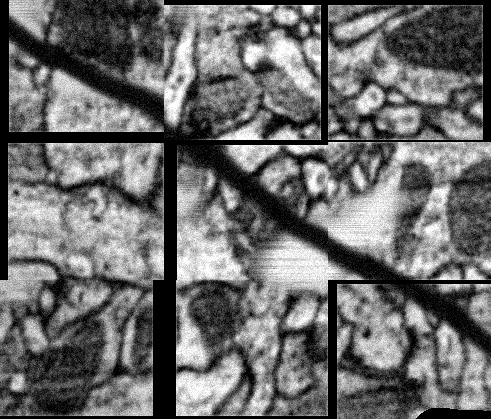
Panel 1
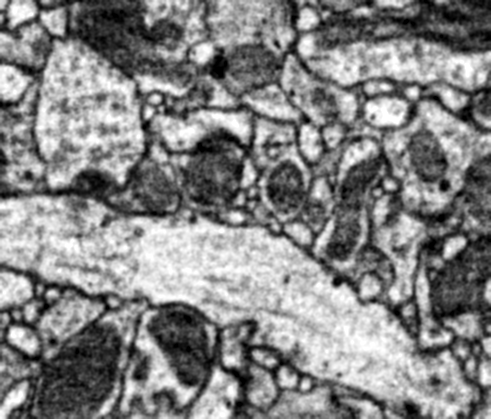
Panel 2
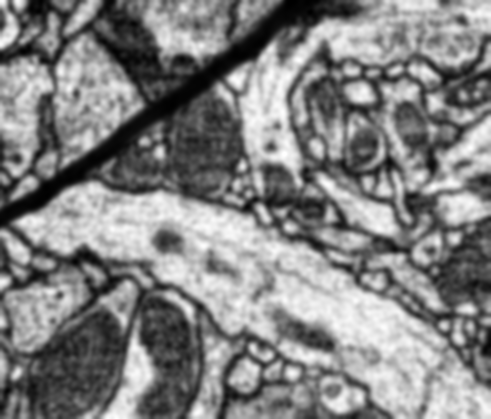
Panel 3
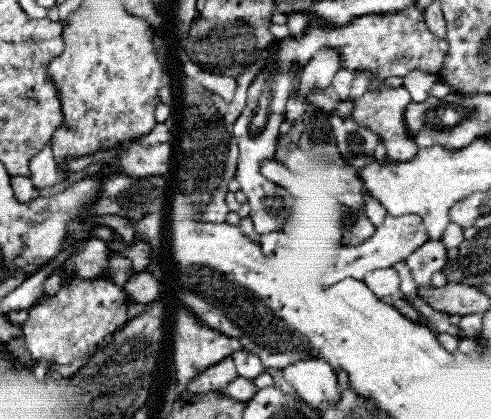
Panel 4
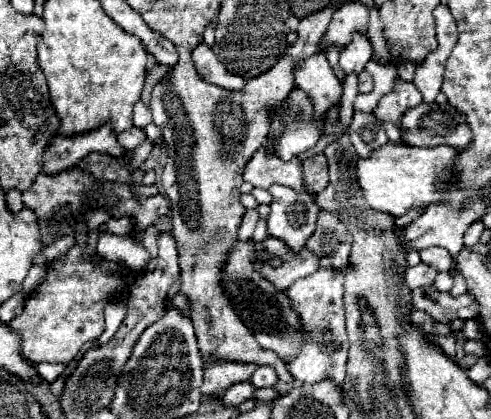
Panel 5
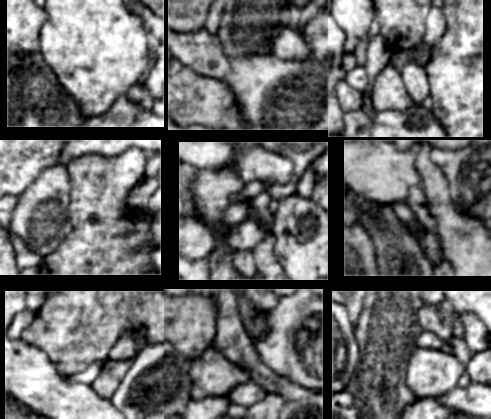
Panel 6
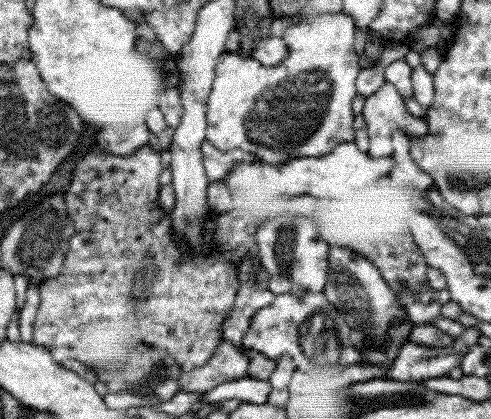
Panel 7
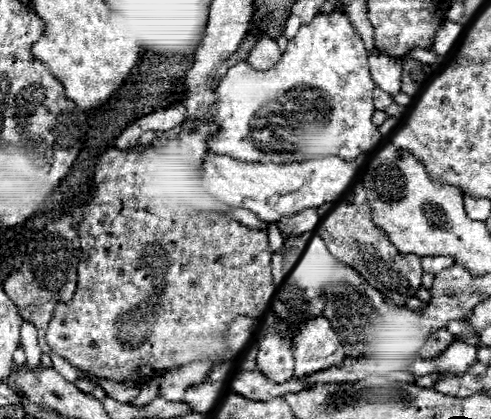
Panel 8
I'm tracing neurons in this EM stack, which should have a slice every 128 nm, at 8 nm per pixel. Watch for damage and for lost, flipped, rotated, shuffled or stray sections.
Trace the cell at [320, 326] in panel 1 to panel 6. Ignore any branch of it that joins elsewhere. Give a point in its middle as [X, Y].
[203, 413]

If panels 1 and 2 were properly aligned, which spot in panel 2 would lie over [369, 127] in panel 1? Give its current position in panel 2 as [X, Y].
[383, 112]

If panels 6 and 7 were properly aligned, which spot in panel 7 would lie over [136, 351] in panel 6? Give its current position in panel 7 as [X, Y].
[132, 340]

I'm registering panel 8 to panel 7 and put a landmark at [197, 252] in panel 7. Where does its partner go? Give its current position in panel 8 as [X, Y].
[207, 258]

